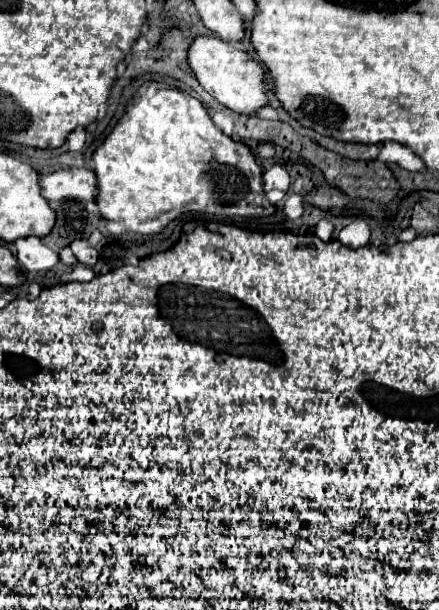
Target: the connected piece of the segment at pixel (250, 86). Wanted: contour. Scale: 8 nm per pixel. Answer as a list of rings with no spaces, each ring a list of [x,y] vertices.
[[[198,35],[188,47],[188,65],[194,71],[198,83],[222,105],[238,113],[252,113],[266,105],[264,97],[264,69],[248,53],[240,51],[236,45],[222,41],[214,35]]]

